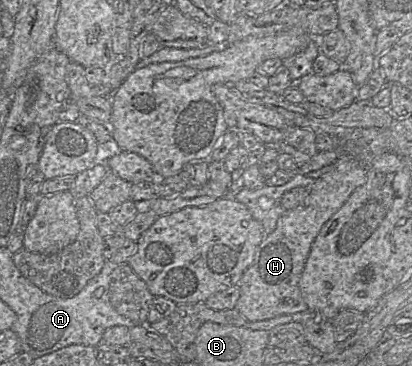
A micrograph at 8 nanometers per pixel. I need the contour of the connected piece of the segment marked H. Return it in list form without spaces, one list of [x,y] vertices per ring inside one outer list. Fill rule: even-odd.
[[[339,153],[334,166],[314,179],[308,188],[306,202],[284,211],[275,229],[265,235],[254,259],[236,284],[240,297],[235,309],[249,321],[261,321],[280,315],[307,313],[308,307],[299,288],[299,281],[310,248],[322,226],[345,203],[352,192],[366,182],[366,169],[348,155]]]

